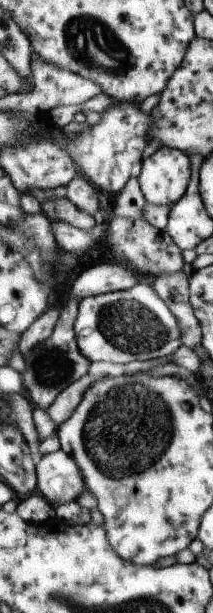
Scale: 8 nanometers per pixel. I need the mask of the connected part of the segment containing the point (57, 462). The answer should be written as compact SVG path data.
M62 449L36 457L37 493L48 502L63 505L87 491L78 463Z

